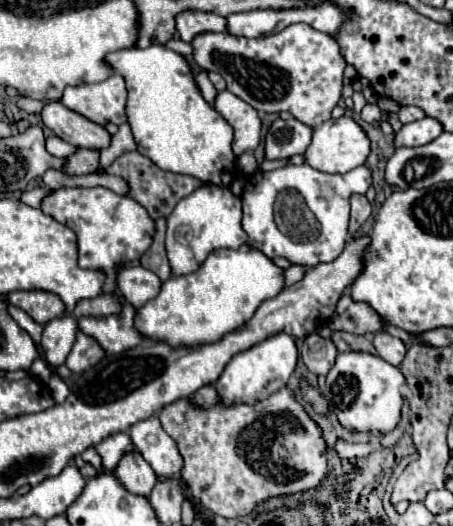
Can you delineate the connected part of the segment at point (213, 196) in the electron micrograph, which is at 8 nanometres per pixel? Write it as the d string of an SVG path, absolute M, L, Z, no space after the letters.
M205 184L191 196L179 200L171 216L167 218L167 258L173 276L195 272L209 252L217 248L239 248L247 242L247 234L241 228L241 200L229 188Z

